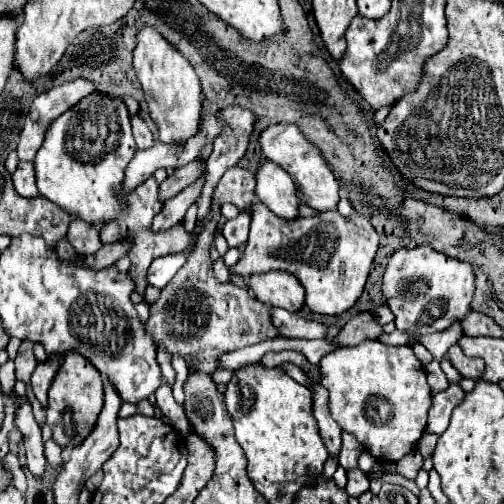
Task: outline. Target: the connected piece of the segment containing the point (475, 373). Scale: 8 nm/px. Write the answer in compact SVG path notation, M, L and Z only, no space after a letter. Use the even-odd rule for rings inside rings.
M454 345L454 347L448 351L448 359L450 359L450 363L456 367L456 371L458 371L462 377L480 379L482 373L484 373L484 361L466 357L458 345Z

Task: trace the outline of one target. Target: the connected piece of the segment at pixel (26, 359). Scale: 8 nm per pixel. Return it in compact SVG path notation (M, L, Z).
M22 341L16 355L16 379L28 383L36 369L36 359L32 353L32 341Z

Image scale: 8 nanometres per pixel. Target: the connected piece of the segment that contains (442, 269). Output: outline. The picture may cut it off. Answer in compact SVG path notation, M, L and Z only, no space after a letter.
M428 245L400 247L388 259L382 279L382 295L396 317L394 323L398 331L430 335L448 329L454 321L460 321L470 311L470 301L474 295L474 271L472 265L442 255Z

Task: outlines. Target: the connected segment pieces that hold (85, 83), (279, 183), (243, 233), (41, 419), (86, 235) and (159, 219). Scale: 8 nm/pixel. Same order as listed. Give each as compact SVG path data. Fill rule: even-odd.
M74 79L72 83L64 83L56 89L50 89L46 93L40 93L26 115L24 129L20 131L20 143L18 143L18 157L22 161L34 161L36 151L40 149L44 141L44 133L48 125L60 115L66 113L72 105L76 105L82 97L94 93L96 87L88 79Z
M270 161L264 163L264 167L260 167L256 171L256 197L278 217L282 219L296 219L298 217L298 209L300 209L300 199L296 197L296 185L292 181L292 177L288 177L288 173L284 173L284 169L272 165Z
M248 209L240 211L240 215L236 219L226 221L226 225L222 227L222 235L226 237L228 247L240 247L240 245L244 245L244 241L248 237L248 221L250 221Z
M30 384L27 385L27 395L33 407L35 420L37 421L39 426L42 427L46 423L46 414L36 397L34 397Z
M74 219L68 229L68 241L80 255L92 255L100 249L100 227L98 225L88 225L82 219Z
M204 177L200 181L194 181L194 185L190 185L188 189L180 191L176 197L172 197L170 201L164 203L164 209L154 217L150 229L152 231L164 231L170 229L172 225L178 225L184 219L184 213L188 211L188 207L196 201L196 197L200 195Z

